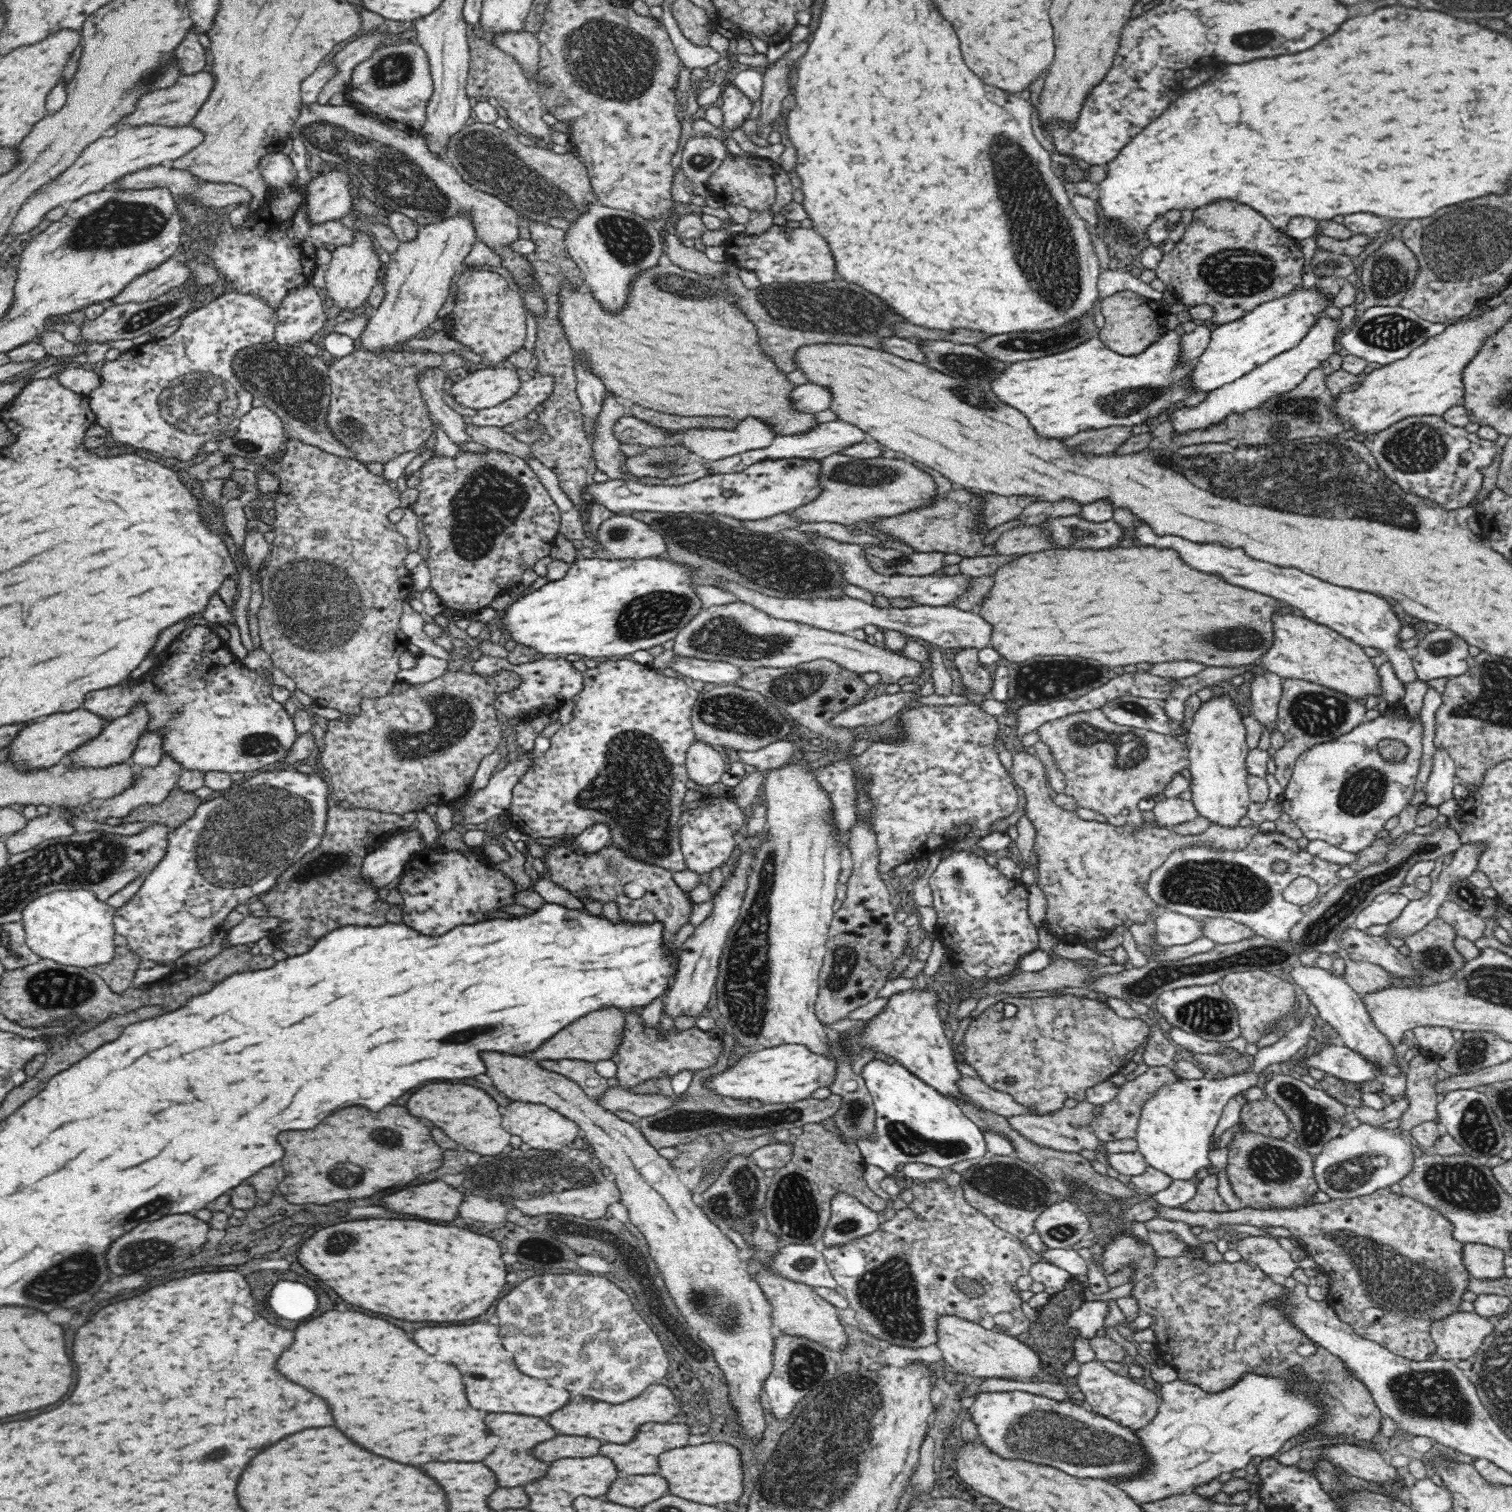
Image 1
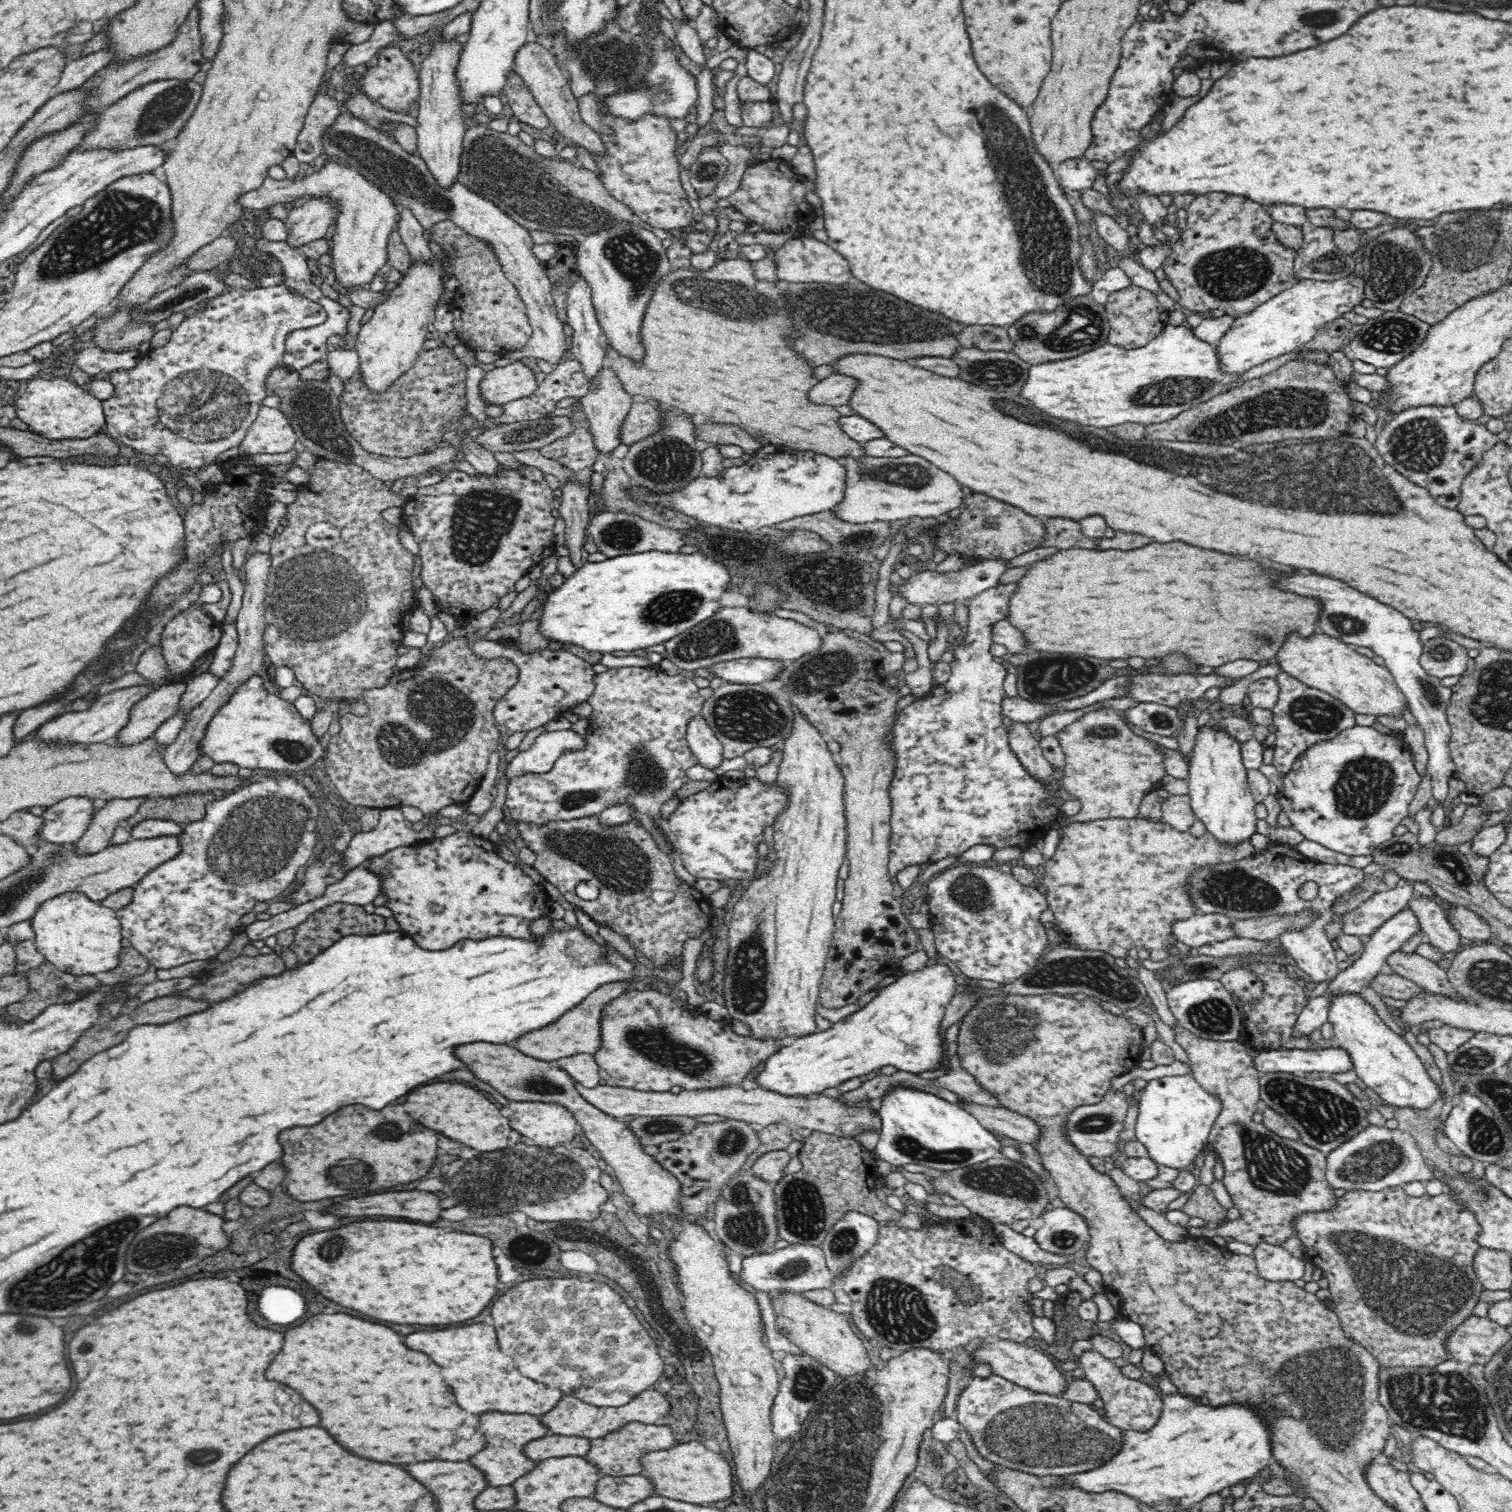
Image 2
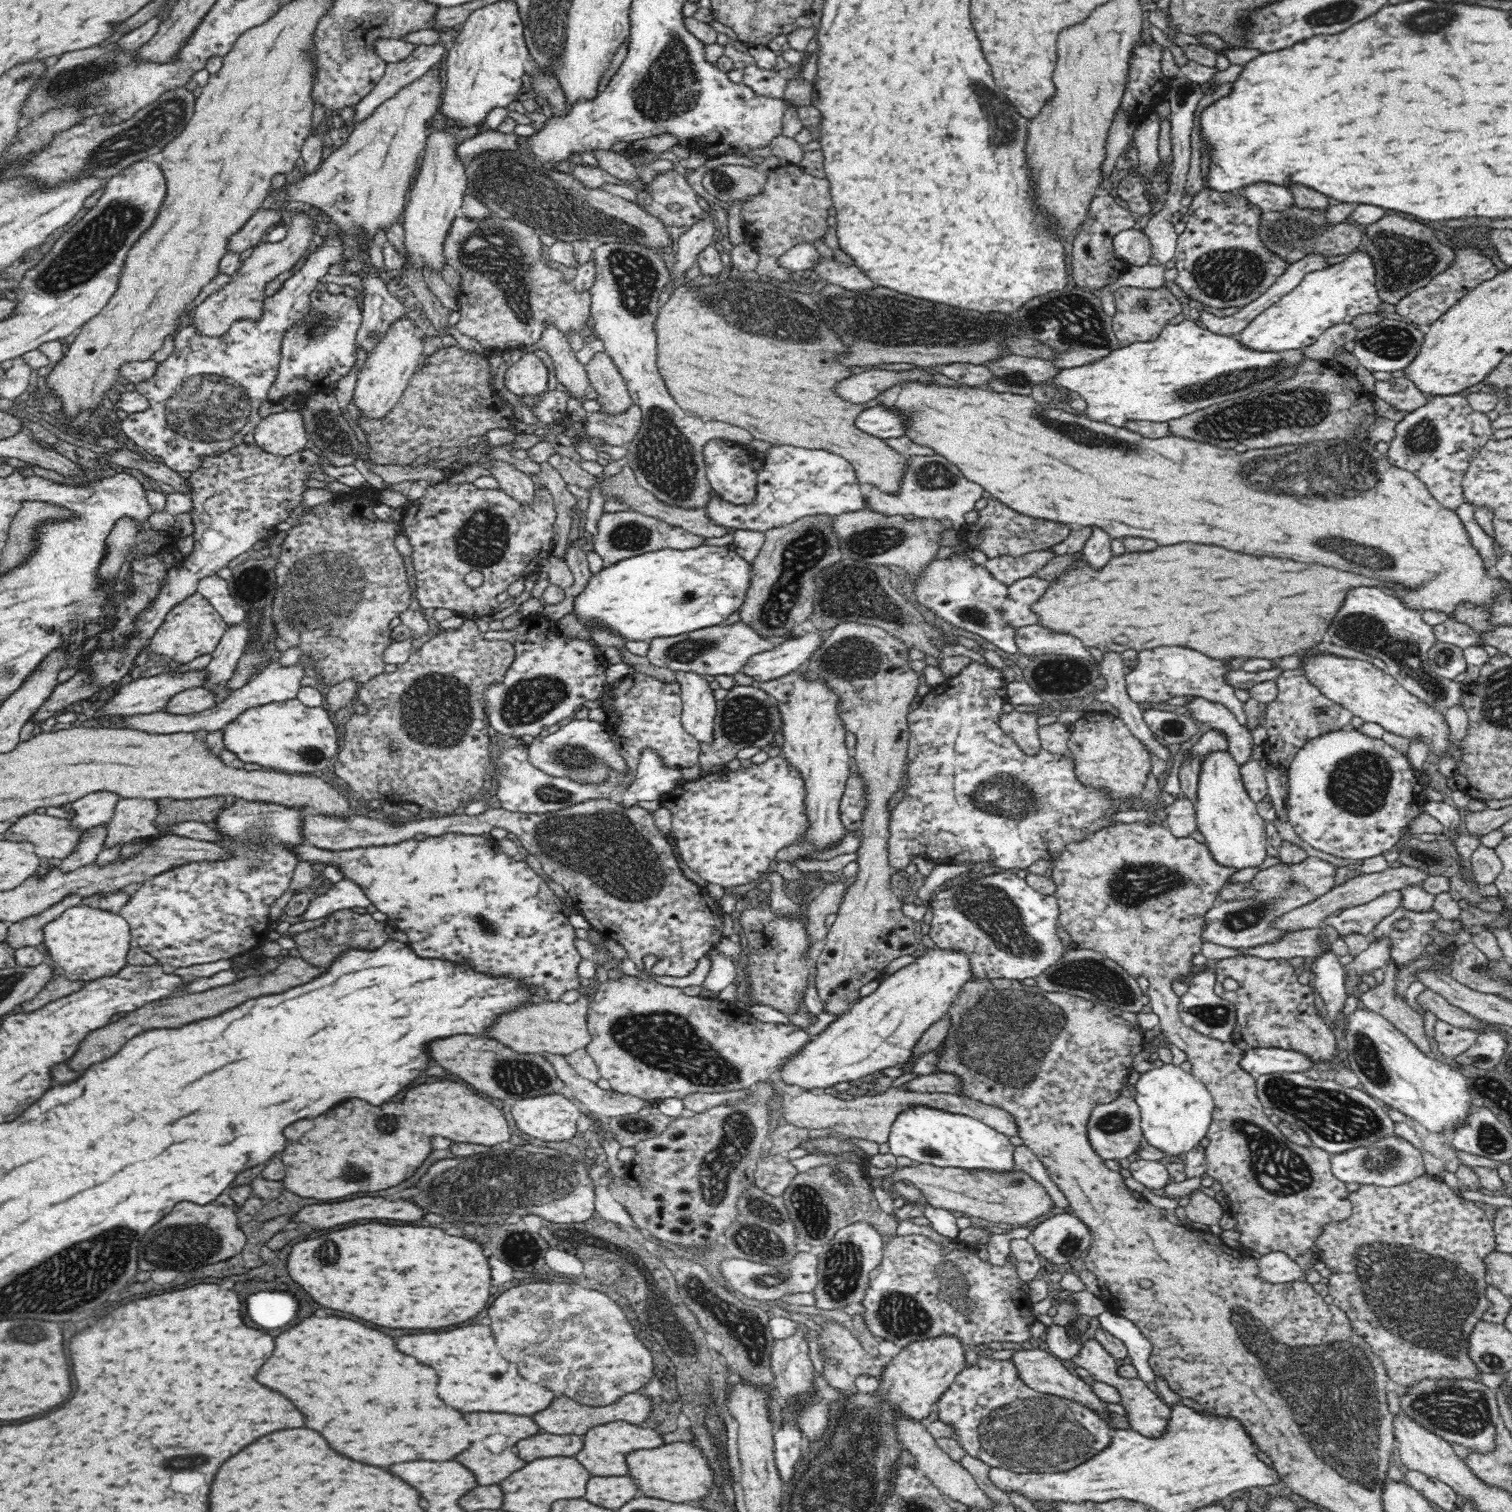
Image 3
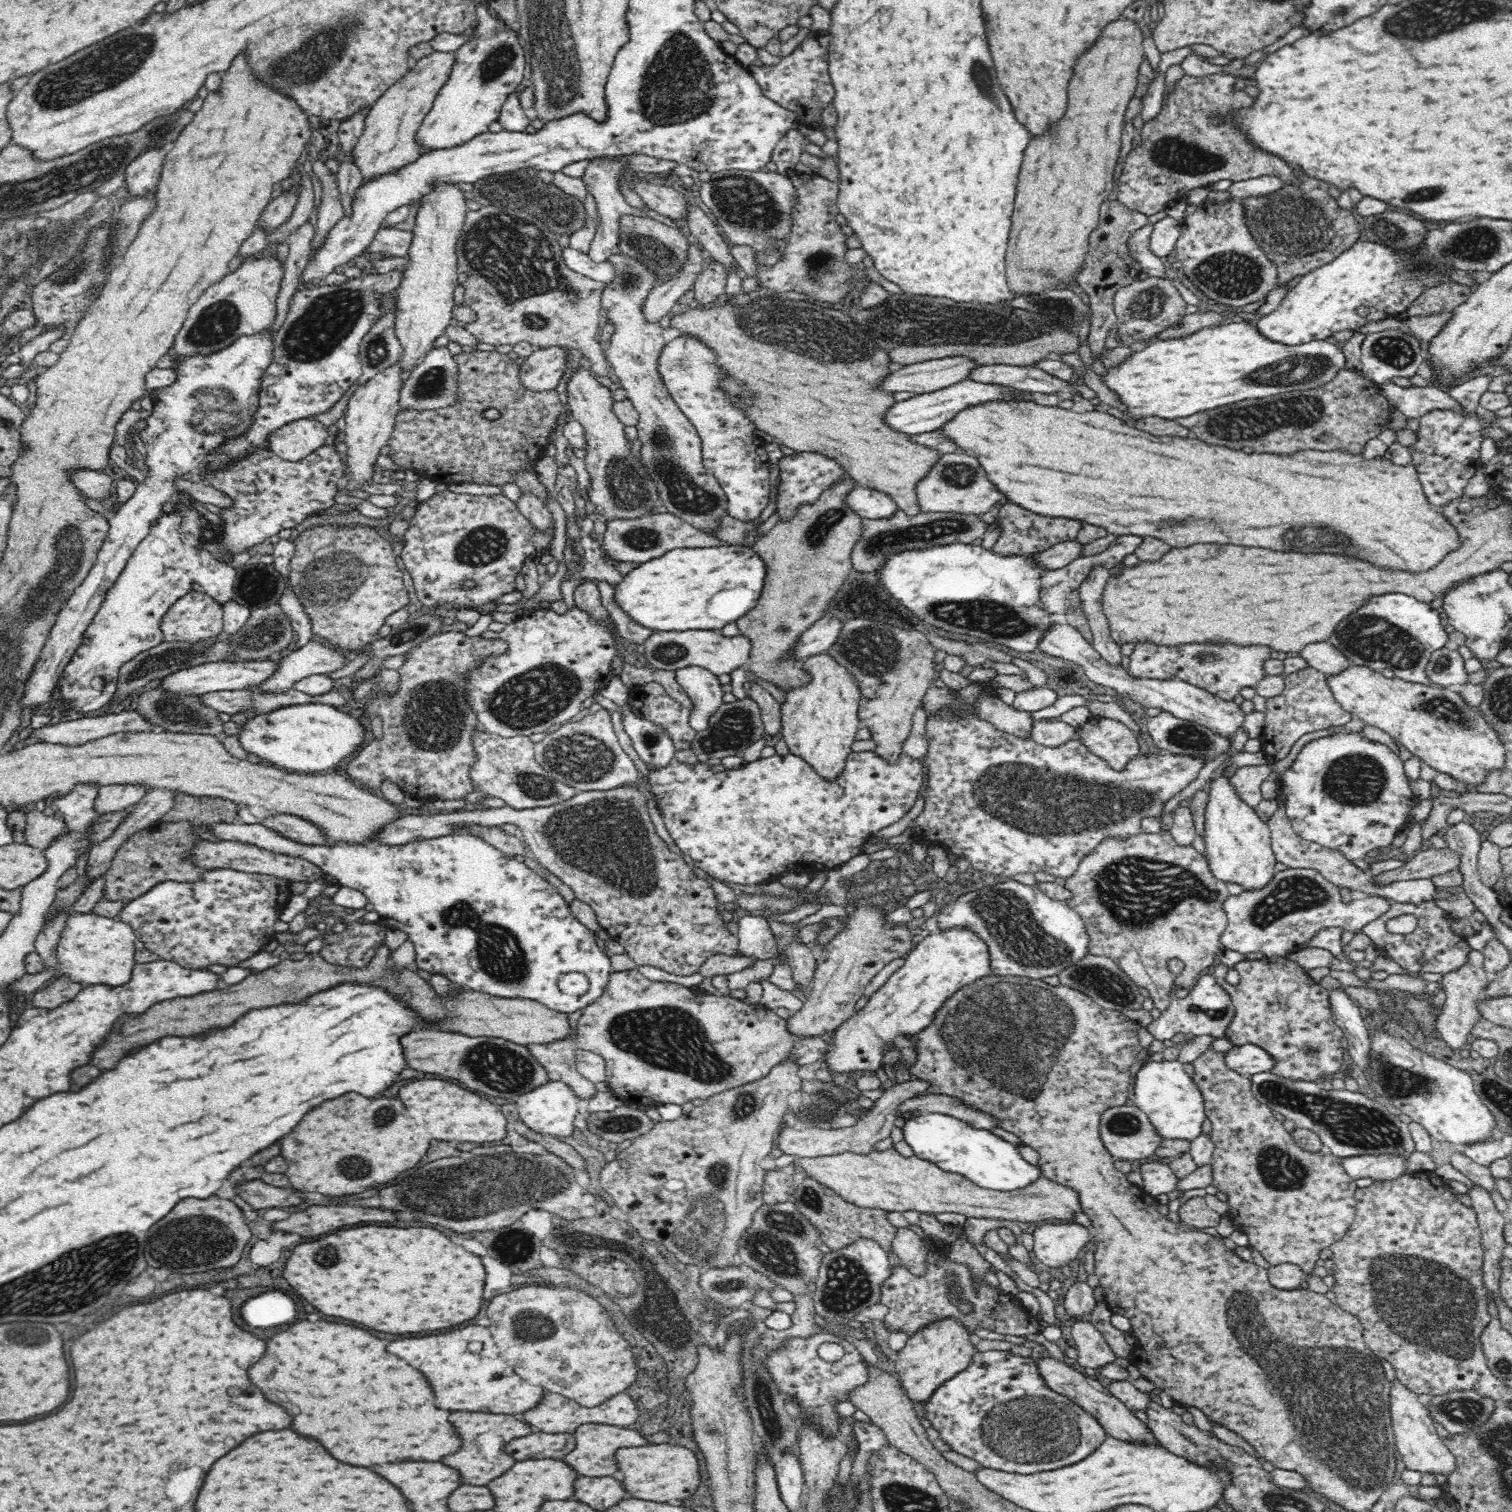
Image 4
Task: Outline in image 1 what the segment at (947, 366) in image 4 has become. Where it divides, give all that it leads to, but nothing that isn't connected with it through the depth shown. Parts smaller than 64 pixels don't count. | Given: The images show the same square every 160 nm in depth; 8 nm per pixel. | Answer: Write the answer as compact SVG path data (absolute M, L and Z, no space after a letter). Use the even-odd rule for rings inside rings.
M814 383L796 385L790 392L788 399L792 407L800 413L814 415L828 409L830 406L830 391Z

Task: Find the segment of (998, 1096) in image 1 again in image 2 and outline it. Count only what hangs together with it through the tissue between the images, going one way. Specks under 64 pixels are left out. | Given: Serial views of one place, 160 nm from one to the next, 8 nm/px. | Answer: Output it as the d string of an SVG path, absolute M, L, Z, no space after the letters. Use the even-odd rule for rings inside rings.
M957 1051L950 1058L949 1064L951 1068L950 1073L933 1080L940 1088L946 1088L950 1092L955 1092L970 1103L994 1108L1004 1107L965 1068L960 1068L961 1060Z

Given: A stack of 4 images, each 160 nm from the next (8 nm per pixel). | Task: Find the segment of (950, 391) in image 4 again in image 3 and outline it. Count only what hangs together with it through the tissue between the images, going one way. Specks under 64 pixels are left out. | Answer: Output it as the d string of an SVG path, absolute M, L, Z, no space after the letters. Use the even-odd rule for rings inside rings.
M880 405L862 410L854 420L860 431L876 438L885 440L904 435L902 417L896 411L890 411Z

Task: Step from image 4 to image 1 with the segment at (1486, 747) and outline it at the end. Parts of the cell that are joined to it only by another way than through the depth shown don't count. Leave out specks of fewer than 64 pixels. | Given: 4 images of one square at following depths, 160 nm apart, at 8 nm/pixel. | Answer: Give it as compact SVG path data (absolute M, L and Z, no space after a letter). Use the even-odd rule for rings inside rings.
M1276 610L1272 619L1274 638L1270 648L1260 656L1258 663L1270 673L1283 679L1302 679L1320 686L1333 688L1356 700L1380 695L1380 677L1370 657L1353 640L1342 636L1323 624L1315 623L1296 612Z

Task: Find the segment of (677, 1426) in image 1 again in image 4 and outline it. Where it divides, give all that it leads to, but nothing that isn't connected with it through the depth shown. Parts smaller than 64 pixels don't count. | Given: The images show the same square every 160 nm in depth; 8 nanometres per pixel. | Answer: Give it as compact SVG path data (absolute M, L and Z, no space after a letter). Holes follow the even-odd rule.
M584 1424L582 1428L576 1430L576 1448L574 1448L574 1452L570 1452L564 1460L572 1468L576 1468L576 1472L580 1472L582 1476L610 1476L618 1470L614 1454L618 1452L619 1448L646 1446L648 1443L648 1439L642 1437L635 1429L618 1427L612 1424Z

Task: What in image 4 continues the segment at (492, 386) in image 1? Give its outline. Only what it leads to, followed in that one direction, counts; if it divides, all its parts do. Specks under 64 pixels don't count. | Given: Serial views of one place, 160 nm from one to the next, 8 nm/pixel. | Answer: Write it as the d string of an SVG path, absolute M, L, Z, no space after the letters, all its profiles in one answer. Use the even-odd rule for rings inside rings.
M546 347L532 352L519 366L522 386L534 392L554 390L566 368L562 347Z

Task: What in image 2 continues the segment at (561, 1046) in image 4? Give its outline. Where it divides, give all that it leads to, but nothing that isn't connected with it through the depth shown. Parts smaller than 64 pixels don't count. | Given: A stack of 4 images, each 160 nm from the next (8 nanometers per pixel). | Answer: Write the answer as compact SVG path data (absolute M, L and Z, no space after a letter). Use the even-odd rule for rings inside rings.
M576 1083L577 1091L598 1110L622 1119L624 1116L657 1117L657 1116L704 1116L704 1114L718 1114L727 1119L756 1122L762 1126L772 1123L785 1122L791 1127L809 1128L842 1137L854 1137L864 1130L880 1130L880 1115L868 1108L849 1107L840 1103L838 1099L823 1094L817 1096L782 1096L768 1089L757 1087L744 1090L741 1086L720 1088L698 1088L696 1090L684 1089L678 1094L670 1091L650 1092L634 1090L610 1085L598 1085L588 1088Z

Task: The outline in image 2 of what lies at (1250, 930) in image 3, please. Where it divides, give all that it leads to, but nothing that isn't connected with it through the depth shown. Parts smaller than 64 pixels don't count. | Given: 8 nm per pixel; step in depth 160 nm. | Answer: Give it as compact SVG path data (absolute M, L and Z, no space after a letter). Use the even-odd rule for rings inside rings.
M1195 913L1184 920L1174 920L1172 924L1172 937L1194 949L1202 944L1222 942L1234 938L1230 929L1232 919L1218 914Z

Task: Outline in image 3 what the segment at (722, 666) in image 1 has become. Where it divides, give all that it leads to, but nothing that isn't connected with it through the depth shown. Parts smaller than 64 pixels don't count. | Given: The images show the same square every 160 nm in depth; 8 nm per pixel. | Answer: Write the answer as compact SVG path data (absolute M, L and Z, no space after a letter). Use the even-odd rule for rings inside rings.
M822 632L794 636L776 645L772 650L755 654L738 670L752 678L753 683L763 683L789 675L812 656L823 640Z

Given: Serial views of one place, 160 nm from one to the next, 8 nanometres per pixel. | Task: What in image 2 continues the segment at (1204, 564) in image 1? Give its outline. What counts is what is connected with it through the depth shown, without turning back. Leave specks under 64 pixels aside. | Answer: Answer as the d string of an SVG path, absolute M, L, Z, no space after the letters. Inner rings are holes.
M1280 572L1280 580L1276 582L1284 592L1296 592L1300 596L1318 598L1320 614L1317 628L1342 642L1356 646L1371 648L1376 655L1384 658L1386 668L1392 673L1396 684L1407 704L1416 717L1418 725L1426 735L1426 749L1429 762L1426 765L1428 778L1432 782L1432 796L1438 804L1444 802L1449 792L1449 782L1457 772L1456 764L1450 751L1450 724L1447 720L1446 708L1452 696L1451 688L1440 684L1440 679L1428 675L1418 662L1422 654L1422 642L1419 632L1412 629L1413 621L1404 616L1389 604L1374 599L1338 580L1324 578L1318 574L1300 574L1300 572Z

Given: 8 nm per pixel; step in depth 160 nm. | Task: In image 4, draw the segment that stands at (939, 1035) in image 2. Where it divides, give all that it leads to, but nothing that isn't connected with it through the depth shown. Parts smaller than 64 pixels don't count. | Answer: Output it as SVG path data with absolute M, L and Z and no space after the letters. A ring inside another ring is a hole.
M950 929L938 934L930 933L905 956L904 965L888 977L886 983L869 997L865 1006L854 1012L848 1020L844 1020L834 1030L831 1037L832 1044L828 1044L827 1053L820 1058L821 1067L839 1074L862 1070L864 1072L881 1071L882 1057L886 1052L897 1048L898 1036L908 1038L922 1032L931 1025L936 1013L946 1000L954 996L960 988L988 974L990 974L988 947L976 933L970 929Z

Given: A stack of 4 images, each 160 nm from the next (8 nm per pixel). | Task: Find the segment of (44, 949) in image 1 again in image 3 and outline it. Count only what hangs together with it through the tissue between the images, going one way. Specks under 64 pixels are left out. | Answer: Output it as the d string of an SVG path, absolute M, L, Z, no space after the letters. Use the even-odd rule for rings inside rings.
M86 904L66 908L56 920L42 928L42 945L50 961L74 981L93 981L102 976L114 976L127 965L126 956L132 940L130 925L118 913Z

